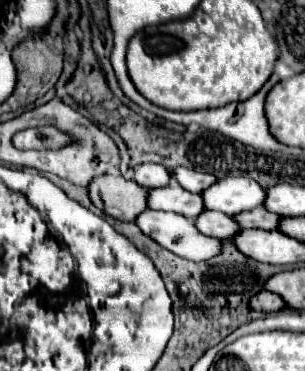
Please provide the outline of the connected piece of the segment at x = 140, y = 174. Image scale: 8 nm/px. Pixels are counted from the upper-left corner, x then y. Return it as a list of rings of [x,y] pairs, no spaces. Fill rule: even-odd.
[[[139,164],[135,166],[135,182],[143,188],[165,188],[171,182],[171,170],[163,164]]]

